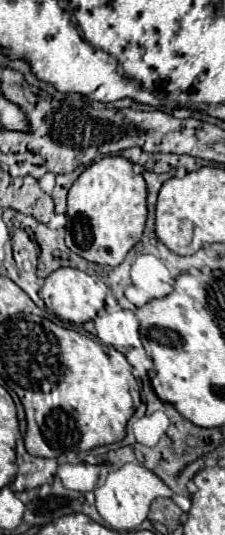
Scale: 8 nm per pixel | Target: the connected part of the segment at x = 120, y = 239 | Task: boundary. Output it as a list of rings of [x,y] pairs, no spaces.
[[[104,157],[94,161],[76,179],[68,193],[66,245],[76,255],[96,265],[120,265],[126,253],[140,241],[146,219],[146,181],[124,157]]]

